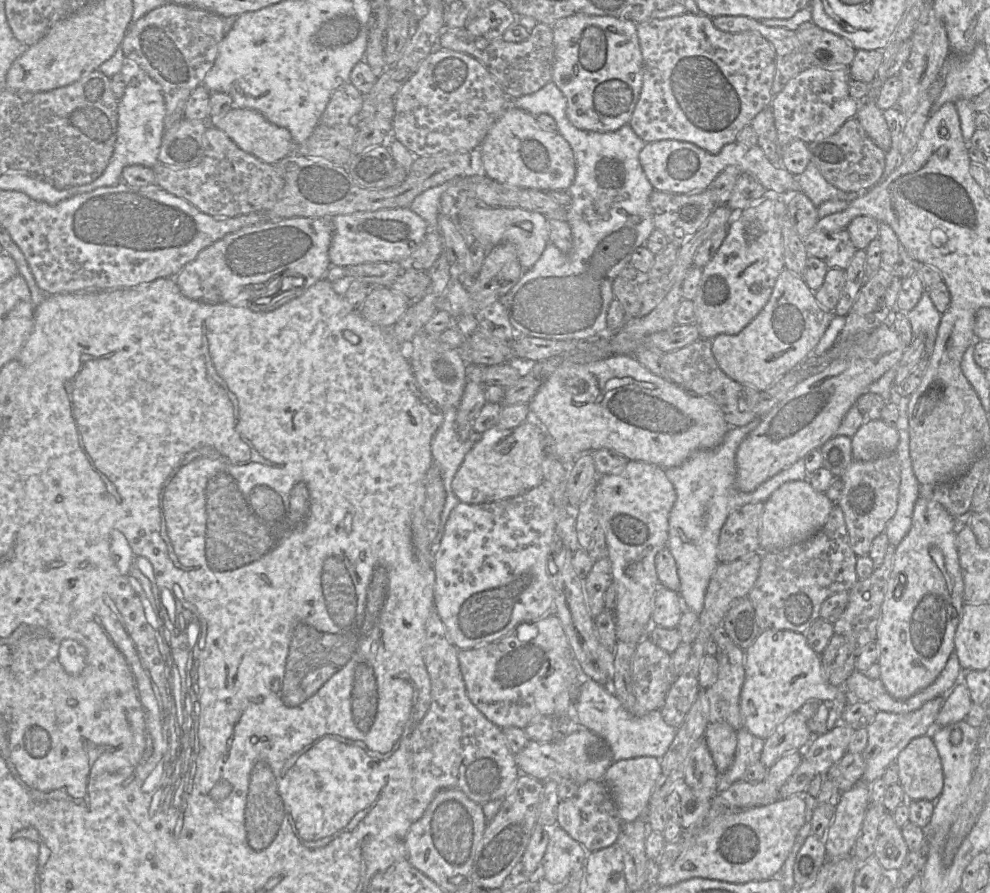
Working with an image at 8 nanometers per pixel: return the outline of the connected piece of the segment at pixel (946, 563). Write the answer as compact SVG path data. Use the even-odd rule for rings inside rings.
M920 497L914 507L912 526L896 547L876 637L880 680L896 700L906 700L933 684L950 655L955 652L954 637L965 604L963 573L955 542L956 533L955 517L938 502Z

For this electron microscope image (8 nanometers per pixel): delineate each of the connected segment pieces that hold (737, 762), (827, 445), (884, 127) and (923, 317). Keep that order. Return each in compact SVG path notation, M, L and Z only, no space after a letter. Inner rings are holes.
M745 728L736 732L737 747L731 766L719 774L719 790L729 787L742 780L745 769L750 764L759 761L764 747L764 740L754 736Z
M835 435L825 442L819 451L822 456L822 466L839 478L854 460L851 437Z
M862 101L855 117L868 137L887 153L891 146L891 135L883 111L871 101Z
M929 292L923 293L919 302L907 315L914 337L924 336L926 347L932 354L942 314L934 306Z

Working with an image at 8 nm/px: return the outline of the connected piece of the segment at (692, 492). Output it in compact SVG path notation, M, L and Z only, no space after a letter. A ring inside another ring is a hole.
M756 418L742 427L730 427L718 446L698 451L682 464L665 469L665 474L674 486L677 495L669 515L667 547L677 564L681 583L678 594L696 614L700 614L704 607L709 581L719 564L718 541L728 516L743 505L764 503L786 482L808 479L804 460L800 459L751 492L743 492L737 488L735 483L737 449L745 437L756 428L760 419Z

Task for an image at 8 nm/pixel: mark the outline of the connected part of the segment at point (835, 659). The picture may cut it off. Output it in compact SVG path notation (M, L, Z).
M834 634L821 654L826 679L836 687L843 687L847 678L856 671L856 656L845 637Z

